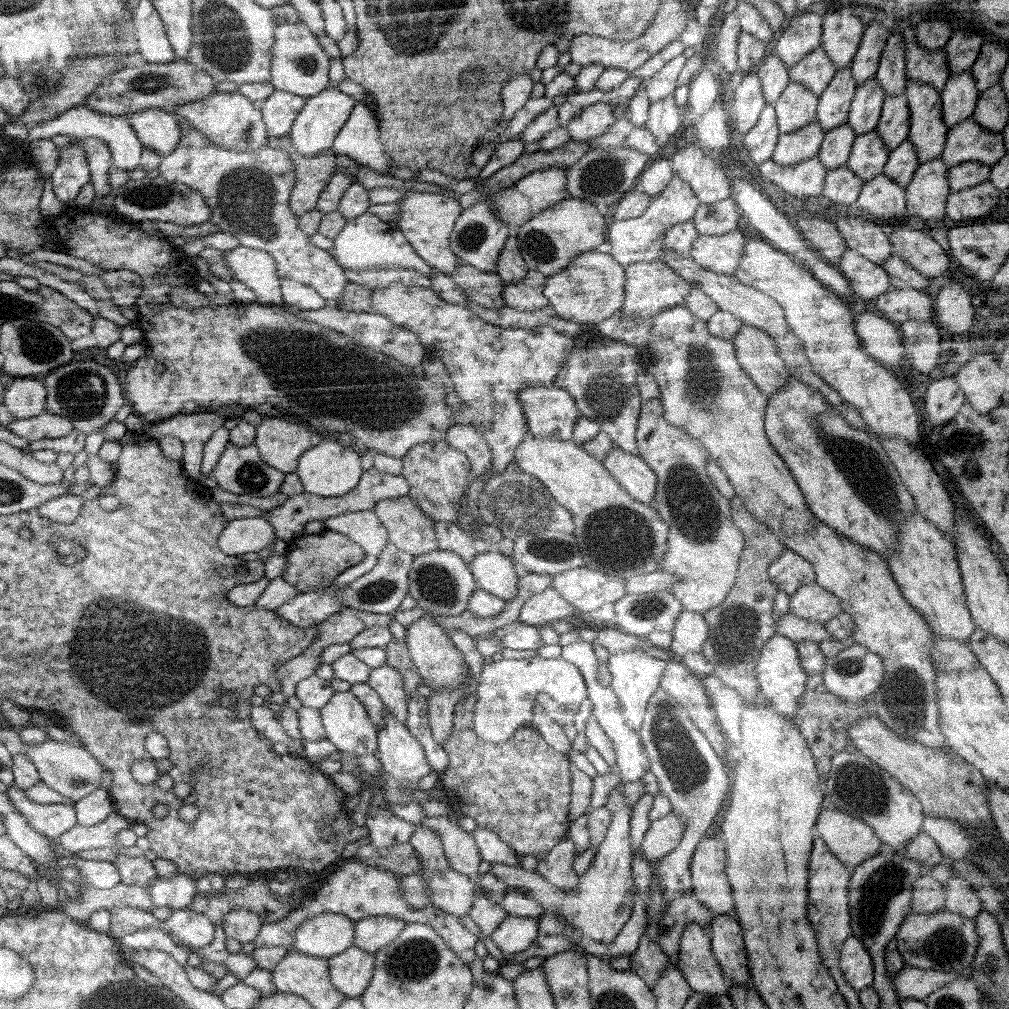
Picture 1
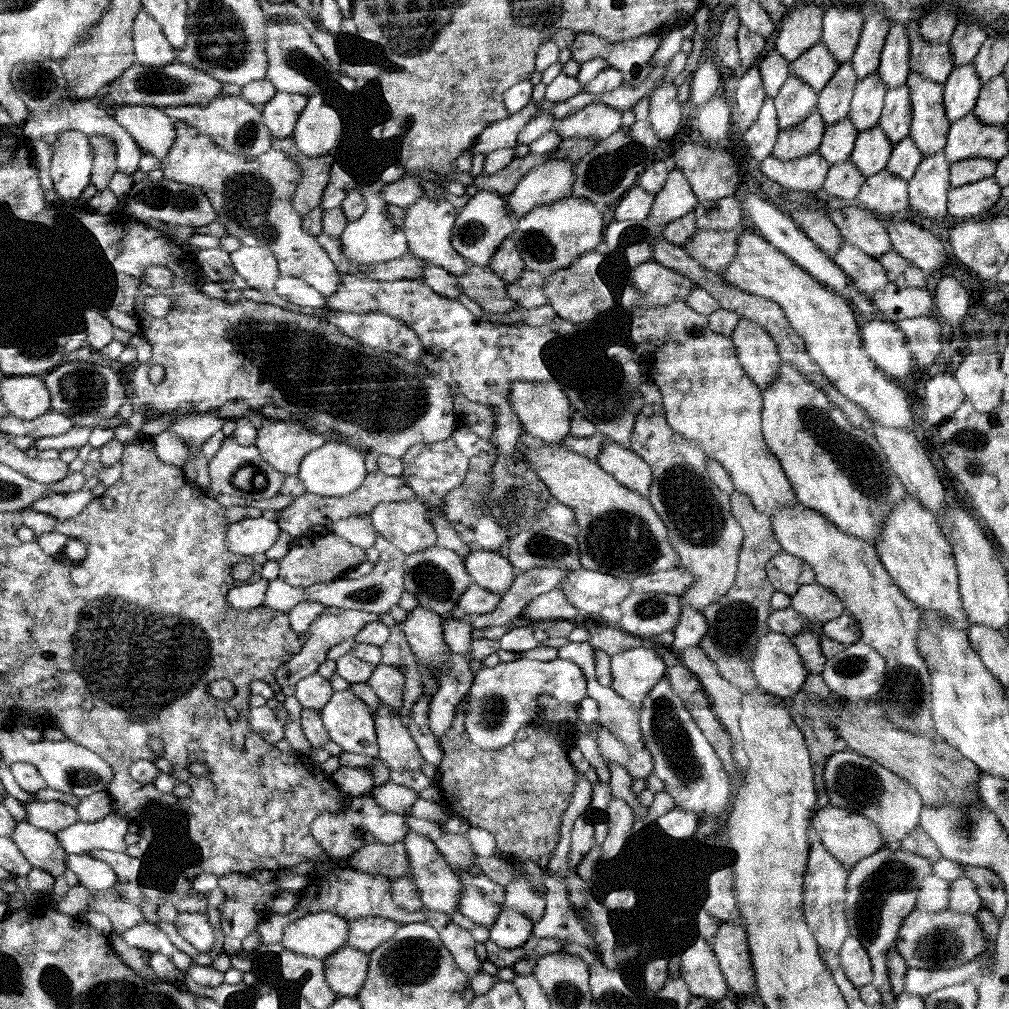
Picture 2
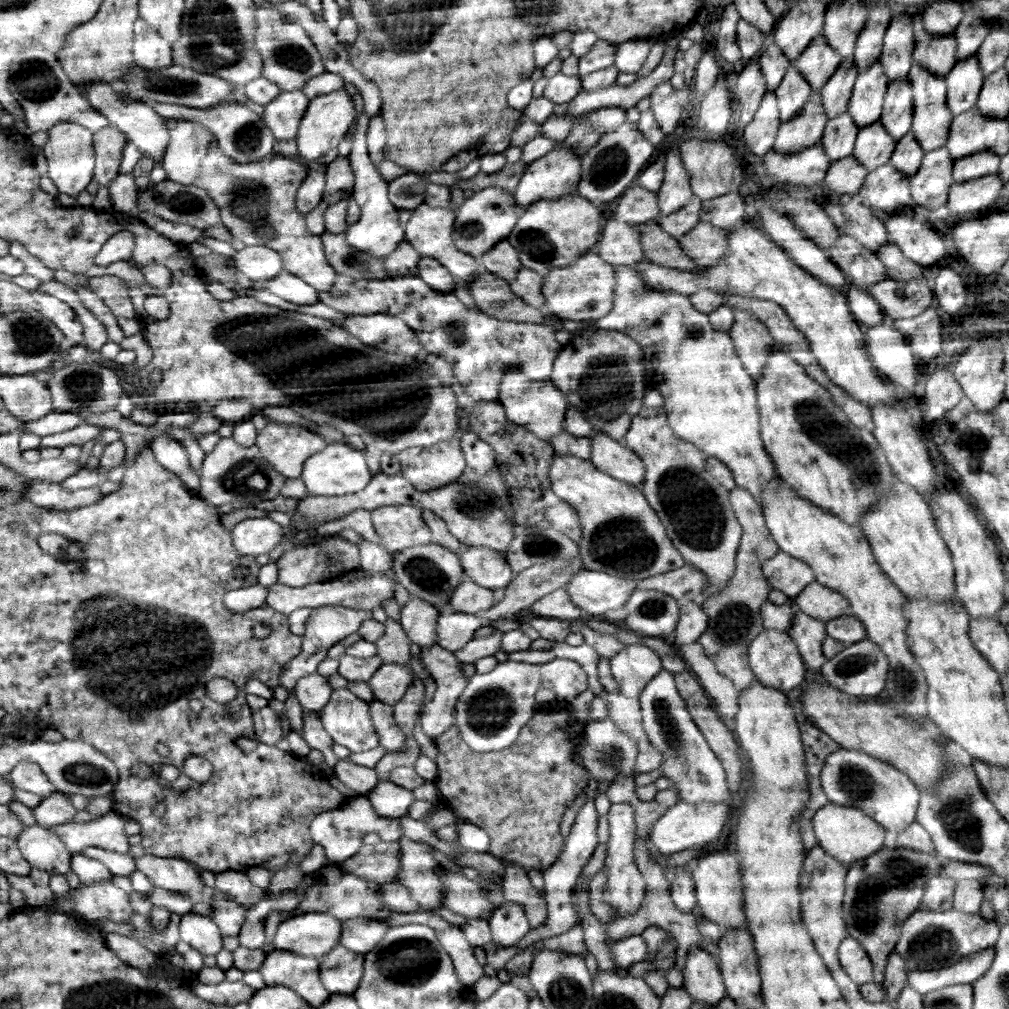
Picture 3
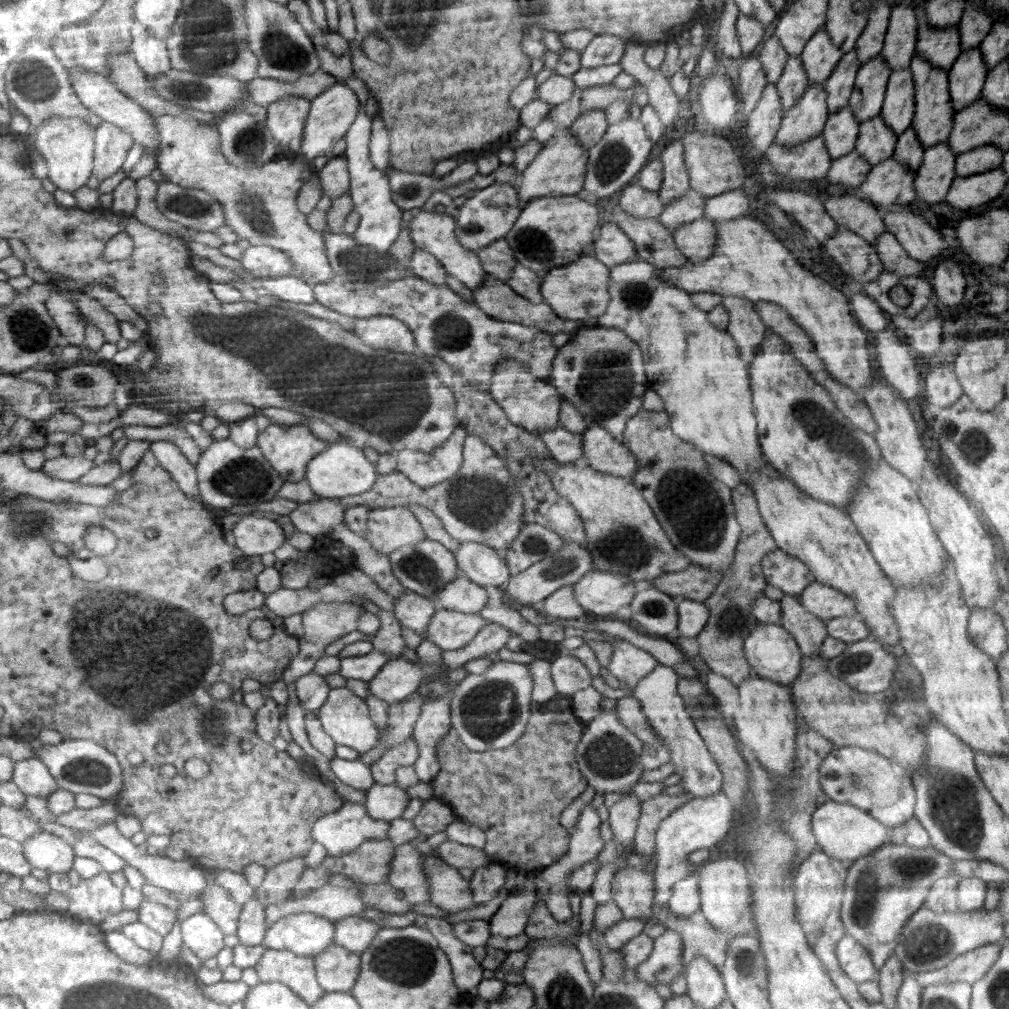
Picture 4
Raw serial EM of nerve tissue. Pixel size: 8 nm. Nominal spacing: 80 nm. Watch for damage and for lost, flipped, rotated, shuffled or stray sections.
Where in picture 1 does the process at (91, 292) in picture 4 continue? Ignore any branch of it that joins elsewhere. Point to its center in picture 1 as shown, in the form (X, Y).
(126, 285)

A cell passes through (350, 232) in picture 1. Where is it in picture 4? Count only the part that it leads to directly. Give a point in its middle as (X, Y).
(380, 217)

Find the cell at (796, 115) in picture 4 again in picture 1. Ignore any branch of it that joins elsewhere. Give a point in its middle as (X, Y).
(793, 149)

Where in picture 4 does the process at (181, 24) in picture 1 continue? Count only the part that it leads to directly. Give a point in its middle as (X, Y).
(158, 6)

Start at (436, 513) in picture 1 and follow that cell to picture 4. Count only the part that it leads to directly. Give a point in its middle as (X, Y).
(425, 469)

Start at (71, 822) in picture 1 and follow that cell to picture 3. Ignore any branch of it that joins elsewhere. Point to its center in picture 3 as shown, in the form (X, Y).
(56, 809)

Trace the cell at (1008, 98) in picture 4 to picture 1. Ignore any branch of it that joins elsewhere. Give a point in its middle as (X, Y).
(992, 112)

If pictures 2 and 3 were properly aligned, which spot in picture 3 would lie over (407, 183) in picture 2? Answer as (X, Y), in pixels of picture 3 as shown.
(407, 183)

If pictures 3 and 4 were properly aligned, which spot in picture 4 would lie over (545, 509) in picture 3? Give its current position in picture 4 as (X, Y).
(545, 509)

